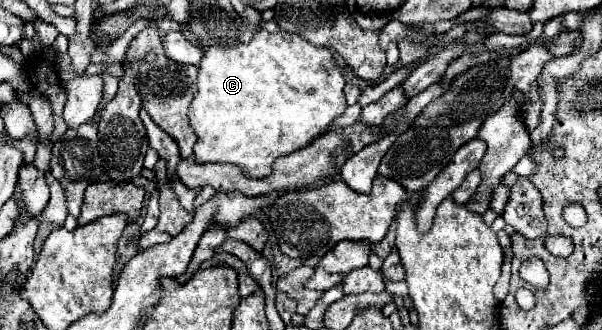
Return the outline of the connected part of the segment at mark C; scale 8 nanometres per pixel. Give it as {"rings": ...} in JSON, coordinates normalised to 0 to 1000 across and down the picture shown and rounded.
{"rings":[[[427,94],[410,136],[344,142],[331,191],[327,282],[314,324],[314,373],[324,391],[327,433],[321,445],[324,494],[384,494],[400,506],[410,536],[440,536],[453,482],[487,464],[523,415],[573,336],[570,288],[573,239],[553,191],[553,167],[540,142],[520,142],[513,124],[487,100]]]}

